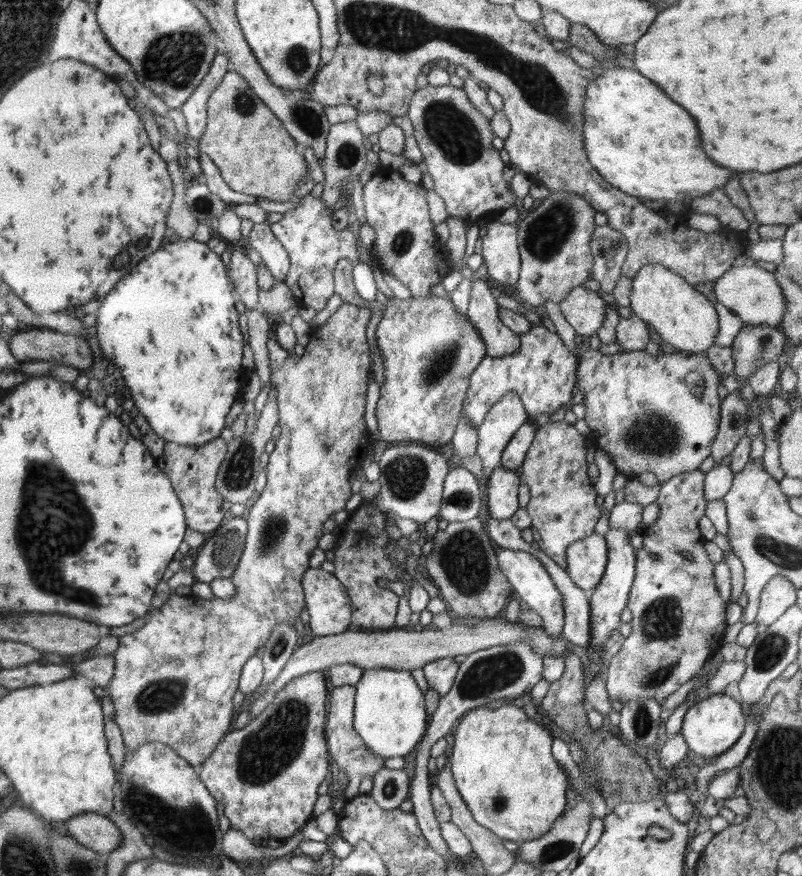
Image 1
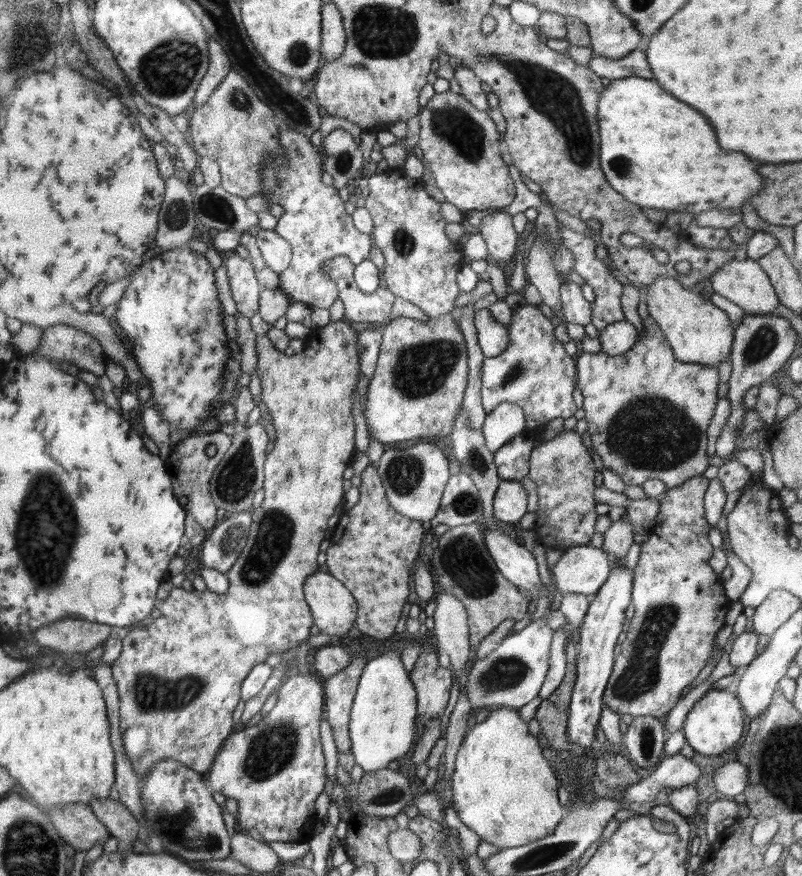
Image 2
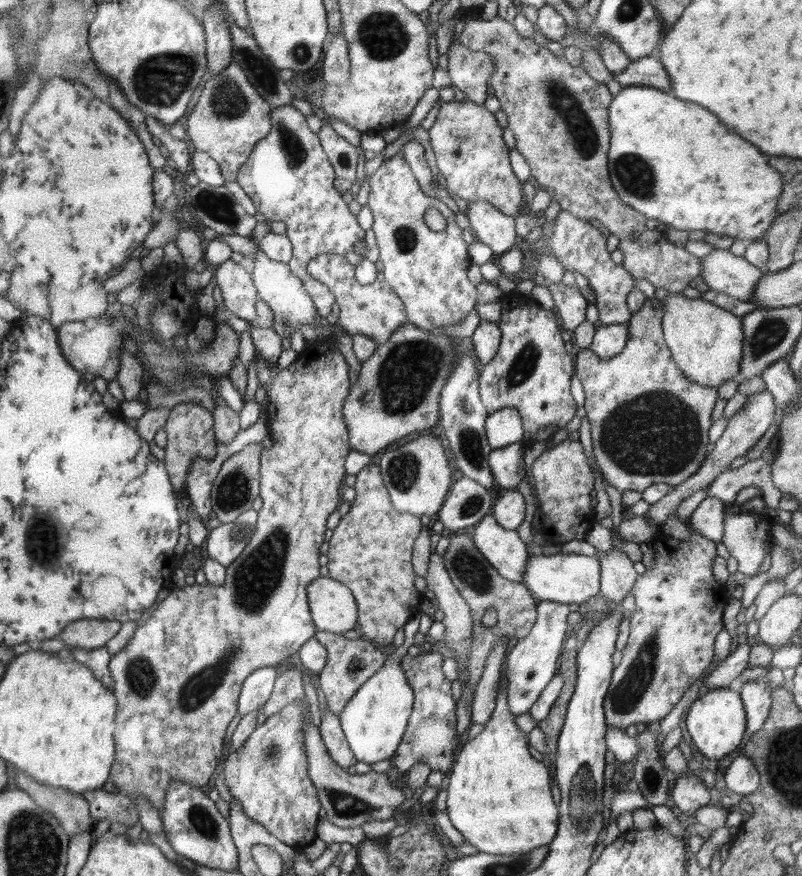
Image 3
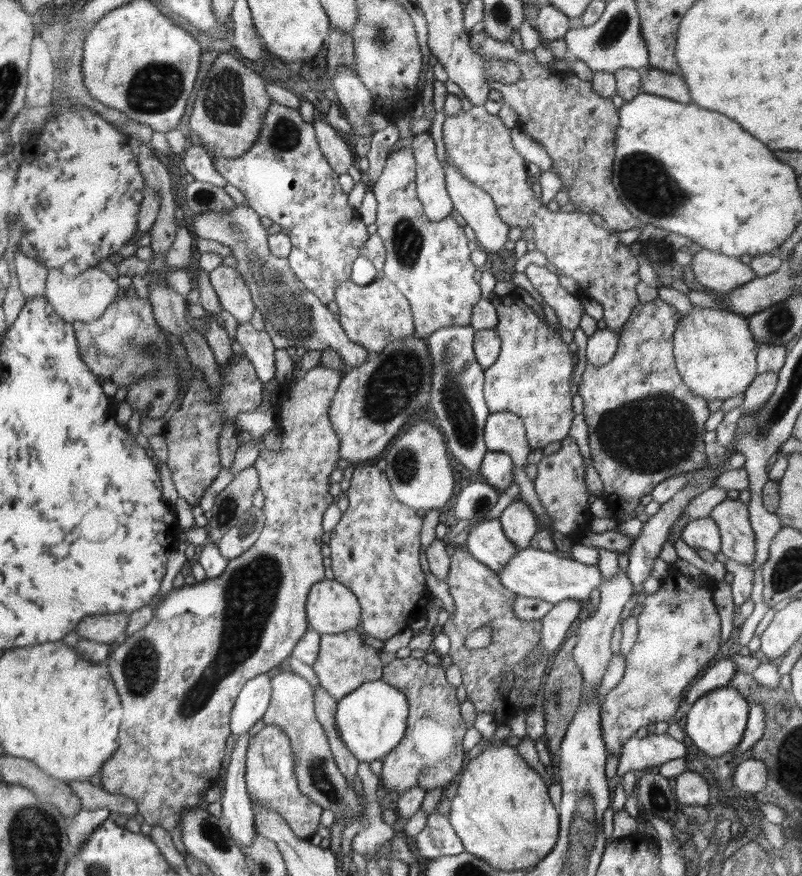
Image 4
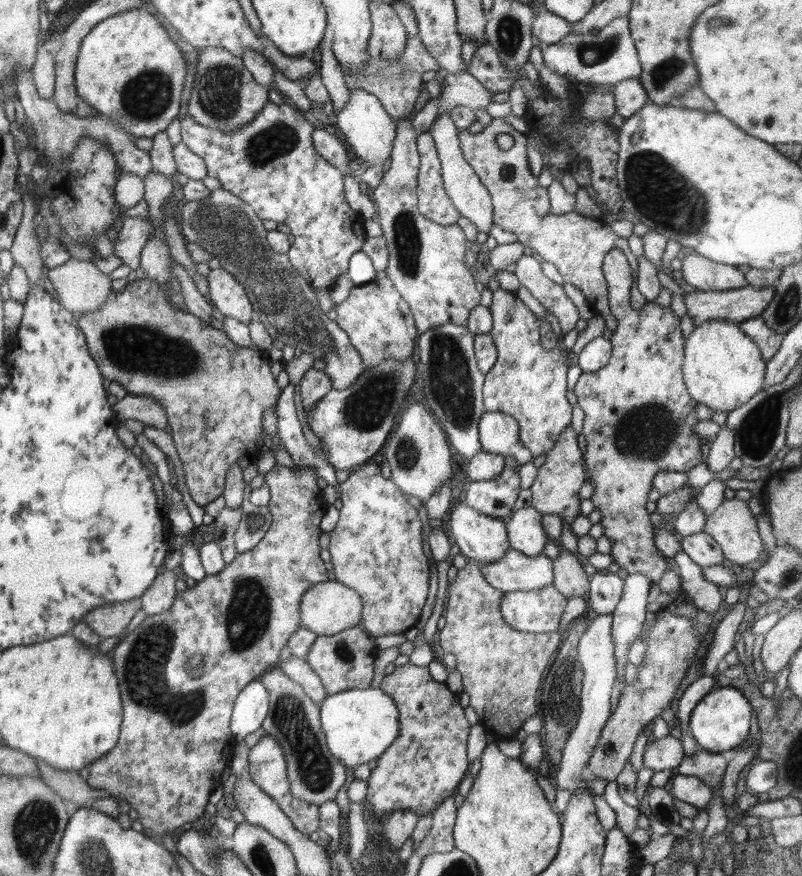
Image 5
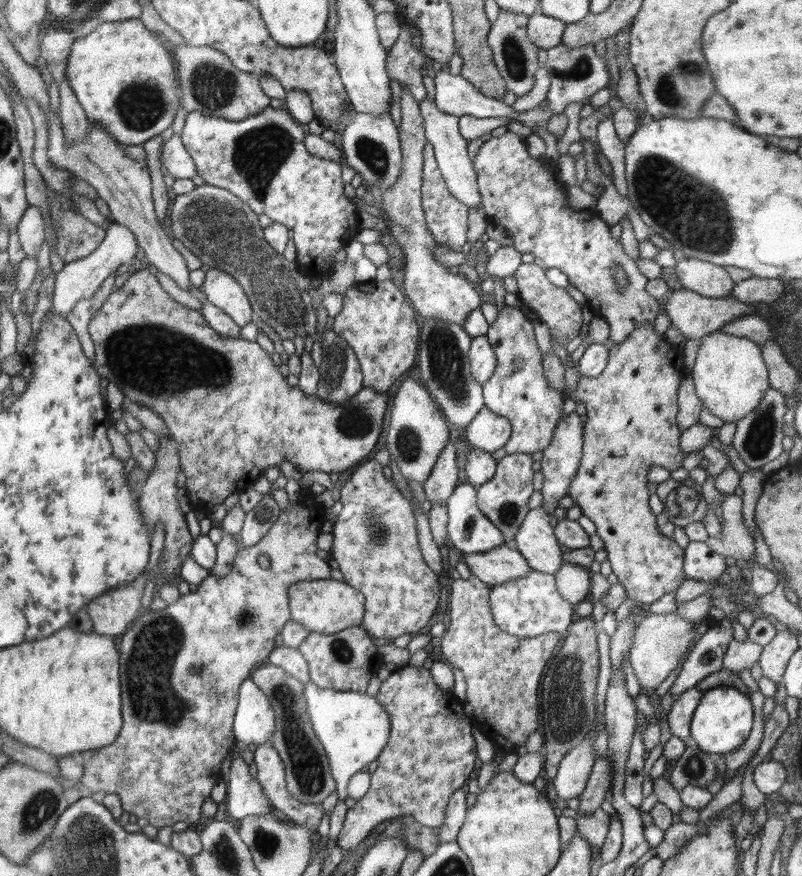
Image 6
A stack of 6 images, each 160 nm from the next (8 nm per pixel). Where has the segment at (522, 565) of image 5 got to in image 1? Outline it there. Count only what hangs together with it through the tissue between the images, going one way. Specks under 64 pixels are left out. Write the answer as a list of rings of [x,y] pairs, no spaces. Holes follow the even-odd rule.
[[[592,533],[573,542],[566,549],[569,577],[582,589],[590,590],[600,582],[607,565],[607,542],[605,536]]]

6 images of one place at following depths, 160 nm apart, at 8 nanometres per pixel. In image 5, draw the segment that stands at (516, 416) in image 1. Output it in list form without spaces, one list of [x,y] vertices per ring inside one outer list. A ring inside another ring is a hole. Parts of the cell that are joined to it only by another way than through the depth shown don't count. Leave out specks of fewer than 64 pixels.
[[[485,411],[479,425],[482,451],[500,454],[520,466],[533,460],[530,450],[520,443],[520,426],[510,414]]]

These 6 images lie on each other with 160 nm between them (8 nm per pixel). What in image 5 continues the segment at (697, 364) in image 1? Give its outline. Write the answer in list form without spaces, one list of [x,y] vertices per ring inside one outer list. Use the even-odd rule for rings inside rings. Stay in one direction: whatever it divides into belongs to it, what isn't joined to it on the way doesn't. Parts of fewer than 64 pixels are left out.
[[[612,249],[610,252],[605,254],[603,258],[603,275],[605,276],[605,281],[607,282],[607,289],[609,292],[609,307],[614,318],[617,320],[616,330],[613,330],[611,337],[611,345],[613,346],[611,357],[601,370],[596,372],[582,372],[575,389],[573,390],[578,397],[578,406],[584,411],[584,429],[583,435],[586,438],[586,454],[584,454],[583,462],[586,463],[585,469],[587,472],[587,478],[591,484],[593,484],[594,492],[590,496],[590,500],[594,503],[594,509],[600,511],[600,523],[604,527],[604,536],[607,536],[613,541],[611,546],[611,556],[615,559],[615,563],[620,569],[626,570],[628,574],[645,574],[646,578],[649,578],[651,584],[659,583],[660,579],[663,578],[665,572],[669,569],[671,564],[666,561],[666,556],[656,545],[654,544],[654,532],[652,523],[649,520],[649,513],[645,508],[648,500],[648,493],[653,487],[653,478],[656,473],[662,471],[670,472],[688,472],[692,467],[698,466],[702,462],[702,452],[701,452],[701,439],[694,433],[694,426],[698,423],[696,419],[696,406],[698,403],[694,401],[690,394],[686,390],[682,376],[682,364],[684,362],[684,349],[685,349],[685,339],[682,335],[680,329],[680,319],[676,317],[671,309],[671,307],[661,307],[658,302],[646,301],[646,304],[642,307],[642,310],[634,310],[630,304],[630,289],[632,288],[634,280],[634,274],[632,272],[631,266],[627,261],[626,255],[620,249]]]

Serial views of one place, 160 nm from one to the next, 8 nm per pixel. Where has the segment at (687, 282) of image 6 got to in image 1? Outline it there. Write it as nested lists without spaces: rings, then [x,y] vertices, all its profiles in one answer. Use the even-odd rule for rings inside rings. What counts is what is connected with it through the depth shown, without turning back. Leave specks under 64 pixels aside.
[[[748,263],[730,267],[713,286],[717,302],[730,309],[745,325],[778,327],[786,310],[786,299],[776,282],[776,276],[762,267]]]

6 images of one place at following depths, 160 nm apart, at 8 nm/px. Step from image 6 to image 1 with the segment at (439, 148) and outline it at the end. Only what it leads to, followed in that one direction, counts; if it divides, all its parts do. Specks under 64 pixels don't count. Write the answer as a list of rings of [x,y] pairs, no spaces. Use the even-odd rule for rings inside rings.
[[[489,222],[486,235],[482,238],[482,256],[491,283],[504,286],[516,284],[521,267],[517,225]]]

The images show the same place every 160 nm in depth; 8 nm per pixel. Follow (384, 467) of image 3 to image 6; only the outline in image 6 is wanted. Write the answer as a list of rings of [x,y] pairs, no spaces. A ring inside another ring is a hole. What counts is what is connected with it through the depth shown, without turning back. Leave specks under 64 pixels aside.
[[[412,378],[404,380],[396,392],[385,448],[391,454],[391,458],[397,462],[398,468],[408,481],[414,480],[422,484],[430,476],[438,455],[451,440],[450,424],[438,410],[440,408],[430,398],[427,390]]]

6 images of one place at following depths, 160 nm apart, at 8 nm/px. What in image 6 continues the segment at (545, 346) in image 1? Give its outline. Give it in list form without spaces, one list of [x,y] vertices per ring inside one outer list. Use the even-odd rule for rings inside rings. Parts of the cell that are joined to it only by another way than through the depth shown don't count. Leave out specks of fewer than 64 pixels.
[[[505,305],[485,335],[496,353],[497,363],[494,374],[483,385],[483,400],[485,408],[510,421],[511,436],[504,451],[533,454],[546,450],[554,438],[565,399],[563,392],[552,389],[546,381],[543,355],[536,343],[532,318],[520,308]],[[516,358],[523,360],[518,370],[514,368]]]

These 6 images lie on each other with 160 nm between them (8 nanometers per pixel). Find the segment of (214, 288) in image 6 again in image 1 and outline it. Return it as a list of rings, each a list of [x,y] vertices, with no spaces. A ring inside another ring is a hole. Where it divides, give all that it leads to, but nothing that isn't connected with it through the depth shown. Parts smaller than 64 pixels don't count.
[[[240,249],[231,253],[227,275],[233,284],[237,302],[243,303],[247,311],[256,309],[260,291],[257,266],[248,259],[247,253]]]

